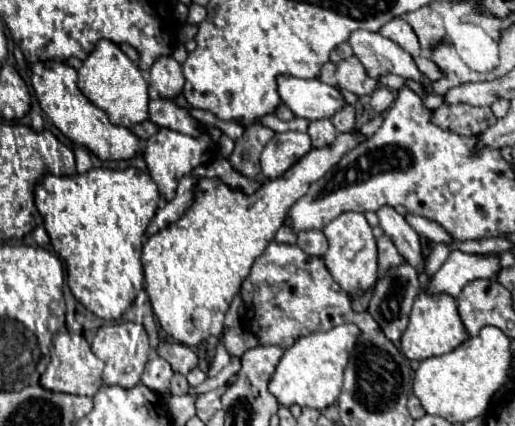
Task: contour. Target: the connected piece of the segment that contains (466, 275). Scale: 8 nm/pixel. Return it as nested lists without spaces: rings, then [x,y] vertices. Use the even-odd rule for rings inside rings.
[[[459,250],[451,252],[441,270],[433,276],[427,292],[445,292],[453,298],[459,296],[463,286],[477,278],[493,278],[499,272],[499,256],[495,254],[463,254]]]

